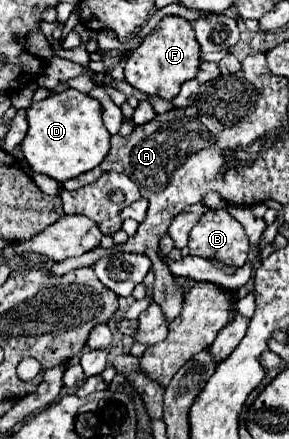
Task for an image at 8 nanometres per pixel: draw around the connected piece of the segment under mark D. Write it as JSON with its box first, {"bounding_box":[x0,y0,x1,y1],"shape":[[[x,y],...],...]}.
{"bounding_box":[21,90,111,182],"shape":[[[65,90],[61,94],[47,96],[41,102],[33,102],[27,108],[27,122],[29,132],[21,142],[21,148],[29,168],[37,174],[55,178],[57,182],[65,182],[93,170],[109,152],[111,134],[103,126],[99,100],[77,90]]]}

